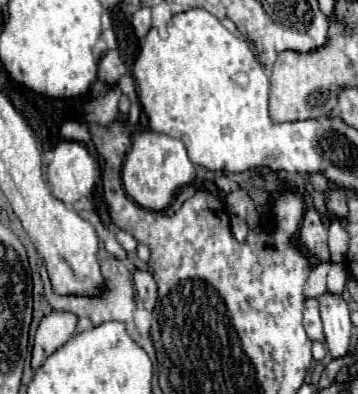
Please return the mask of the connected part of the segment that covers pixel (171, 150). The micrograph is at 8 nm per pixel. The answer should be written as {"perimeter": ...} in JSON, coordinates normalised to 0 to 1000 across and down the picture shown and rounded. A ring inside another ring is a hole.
{"perimeter":[[[388,335],[372,345],[372,371],[344,416],[344,472],[355,492],[411,533],[461,533],[500,477],[534,467],[545,452],[545,421],[534,416],[506,355],[489,355],[450,335]]]}

